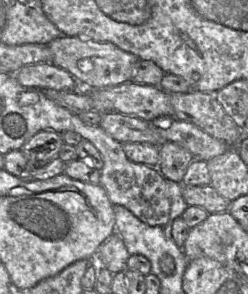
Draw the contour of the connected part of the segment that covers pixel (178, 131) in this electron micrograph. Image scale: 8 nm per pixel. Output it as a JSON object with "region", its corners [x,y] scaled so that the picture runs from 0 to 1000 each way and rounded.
{"region":[[[710,398],[641,401],[617,415],[661,473],[758,510],[782,541],[843,548],[927,500],[774,418]]]}

